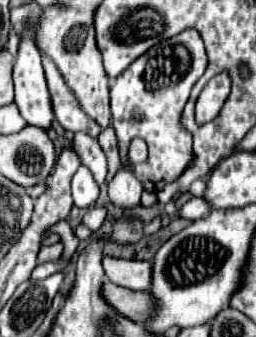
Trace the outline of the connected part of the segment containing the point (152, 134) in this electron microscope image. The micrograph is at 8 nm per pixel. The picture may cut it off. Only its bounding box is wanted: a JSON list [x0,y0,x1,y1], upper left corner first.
[111,29,207,191]

